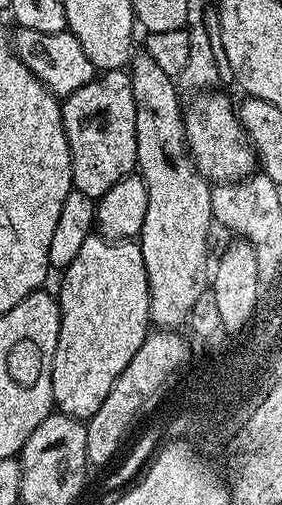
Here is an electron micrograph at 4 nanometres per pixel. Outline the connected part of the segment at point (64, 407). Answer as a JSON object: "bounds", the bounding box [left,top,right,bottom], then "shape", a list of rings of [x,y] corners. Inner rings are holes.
{"bounds":[51,235,151,419],"shape":[[[90,235],[62,277],[61,330],[51,371],[53,403],[69,417],[88,419],[103,407],[107,391],[151,332],[143,251],[133,239],[110,241],[108,237]]]}

